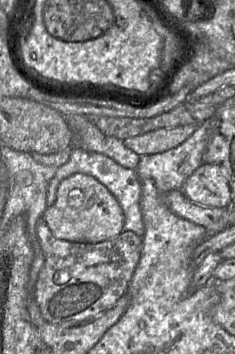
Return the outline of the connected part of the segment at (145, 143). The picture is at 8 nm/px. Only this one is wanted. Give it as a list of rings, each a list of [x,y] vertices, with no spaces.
[[[199,125],[161,128],[145,134],[126,138],[124,145],[139,156],[157,154],[173,149],[188,139]]]

